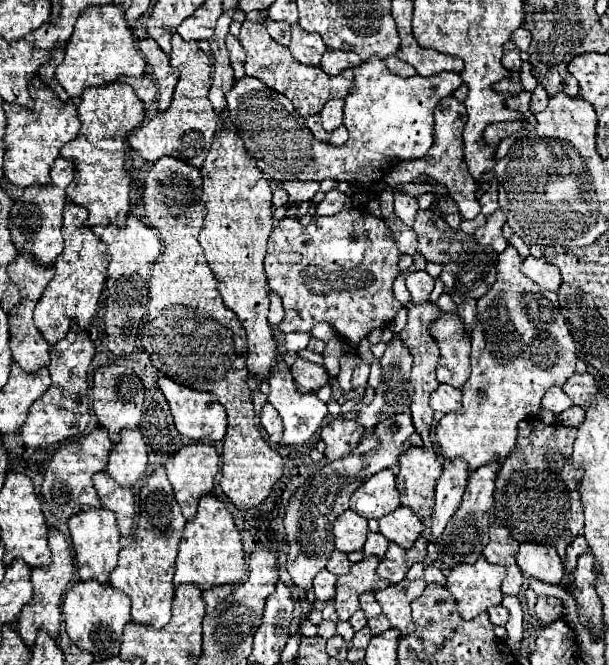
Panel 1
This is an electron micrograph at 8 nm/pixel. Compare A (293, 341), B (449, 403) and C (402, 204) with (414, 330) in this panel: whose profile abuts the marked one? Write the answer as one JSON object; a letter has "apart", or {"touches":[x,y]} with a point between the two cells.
{"A":"apart","B":{"touches":[429,398]},"C":"apart"}

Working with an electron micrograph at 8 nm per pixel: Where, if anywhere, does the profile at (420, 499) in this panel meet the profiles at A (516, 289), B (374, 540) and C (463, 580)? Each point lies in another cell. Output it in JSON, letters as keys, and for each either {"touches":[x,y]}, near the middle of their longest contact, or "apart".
{"A":{"touches":[440,456]},"B":"apart","C":"apart"}

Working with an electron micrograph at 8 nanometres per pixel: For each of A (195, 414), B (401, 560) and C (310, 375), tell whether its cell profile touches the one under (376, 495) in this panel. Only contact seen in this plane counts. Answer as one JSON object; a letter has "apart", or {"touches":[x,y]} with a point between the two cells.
{"A":"apart","B":"apart","C":"apart"}

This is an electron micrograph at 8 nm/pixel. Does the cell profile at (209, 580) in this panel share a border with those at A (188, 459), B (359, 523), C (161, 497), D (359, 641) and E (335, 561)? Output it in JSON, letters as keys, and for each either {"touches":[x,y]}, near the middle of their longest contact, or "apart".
{"A":{"touches":[197,506]},"B":"apart","C":{"touches":[176,555]},"D":"apart","E":"apart"}

